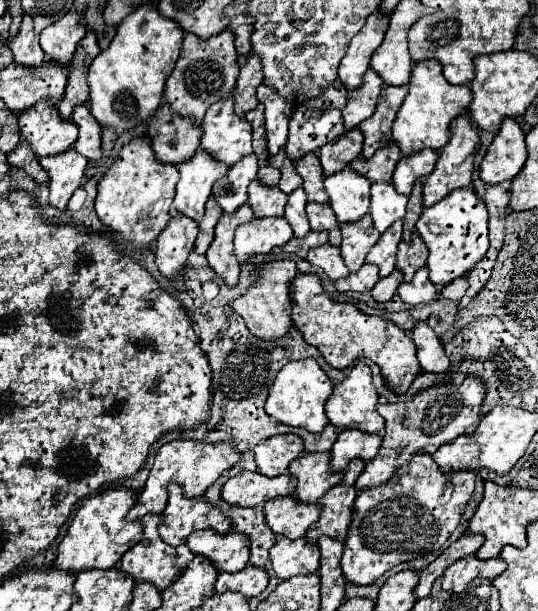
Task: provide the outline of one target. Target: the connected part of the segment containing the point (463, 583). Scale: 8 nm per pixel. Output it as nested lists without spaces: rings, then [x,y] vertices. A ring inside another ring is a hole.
[[[465,556],[445,570],[441,584],[443,584],[443,590],[447,592],[463,592],[475,578],[493,580],[505,568],[507,564],[499,556],[491,560],[477,560],[475,556]]]

